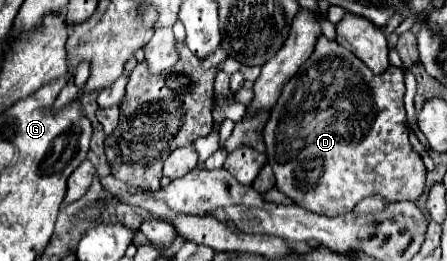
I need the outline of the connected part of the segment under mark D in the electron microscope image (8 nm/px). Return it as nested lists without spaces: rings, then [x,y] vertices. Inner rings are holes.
[[[320,37],[318,43],[316,43],[316,49],[314,53],[310,55],[310,59],[296,71],[296,75],[284,85],[276,105],[272,107],[270,111],[270,117],[264,125],[264,131],[262,131],[262,139],[266,143],[266,159],[268,159],[268,165],[272,167],[274,175],[276,175],[276,187],[288,195],[296,205],[308,209],[308,211],[316,211],[320,215],[326,215],[326,217],[336,217],[336,215],[344,215],[344,213],[350,213],[358,201],[366,199],[366,197],[372,197],[372,195],[380,195],[384,197],[388,203],[394,203],[394,201],[402,201],[402,199],[408,199],[408,201],[416,201],[422,193],[424,193],[424,187],[426,187],[426,167],[422,163],[422,157],[414,151],[414,147],[410,145],[410,139],[408,139],[408,127],[406,127],[406,111],[404,111],[404,71],[390,65],[382,77],[374,75],[356,55],[352,55],[352,51],[340,47],[336,41],[328,41],[326,37]]]

